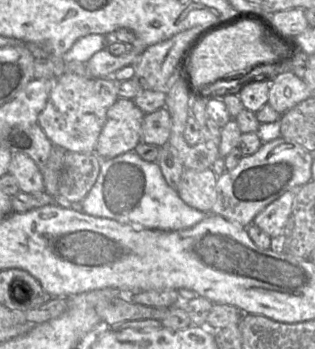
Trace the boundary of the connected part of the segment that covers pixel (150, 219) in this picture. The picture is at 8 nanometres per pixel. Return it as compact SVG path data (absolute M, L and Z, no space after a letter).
M127 152L111 159L102 159L97 180L80 203L54 197L54 204L75 211L83 211L94 217L104 217L134 228L177 231L191 228L210 213L201 212L187 205L170 188L156 162L147 162L134 152Z

